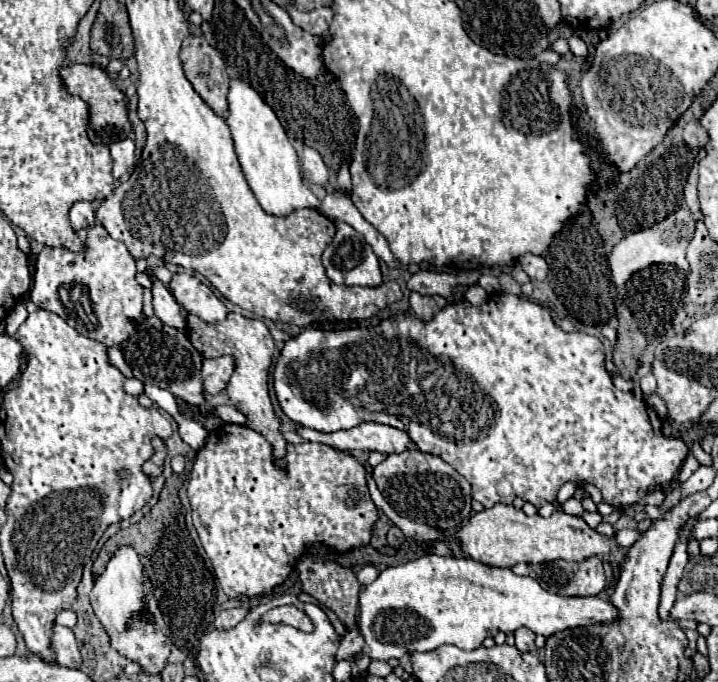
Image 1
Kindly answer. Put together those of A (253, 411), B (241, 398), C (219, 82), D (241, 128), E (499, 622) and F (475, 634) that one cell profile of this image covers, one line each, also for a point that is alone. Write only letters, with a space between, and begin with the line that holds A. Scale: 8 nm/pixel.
A B
C
D
E F

